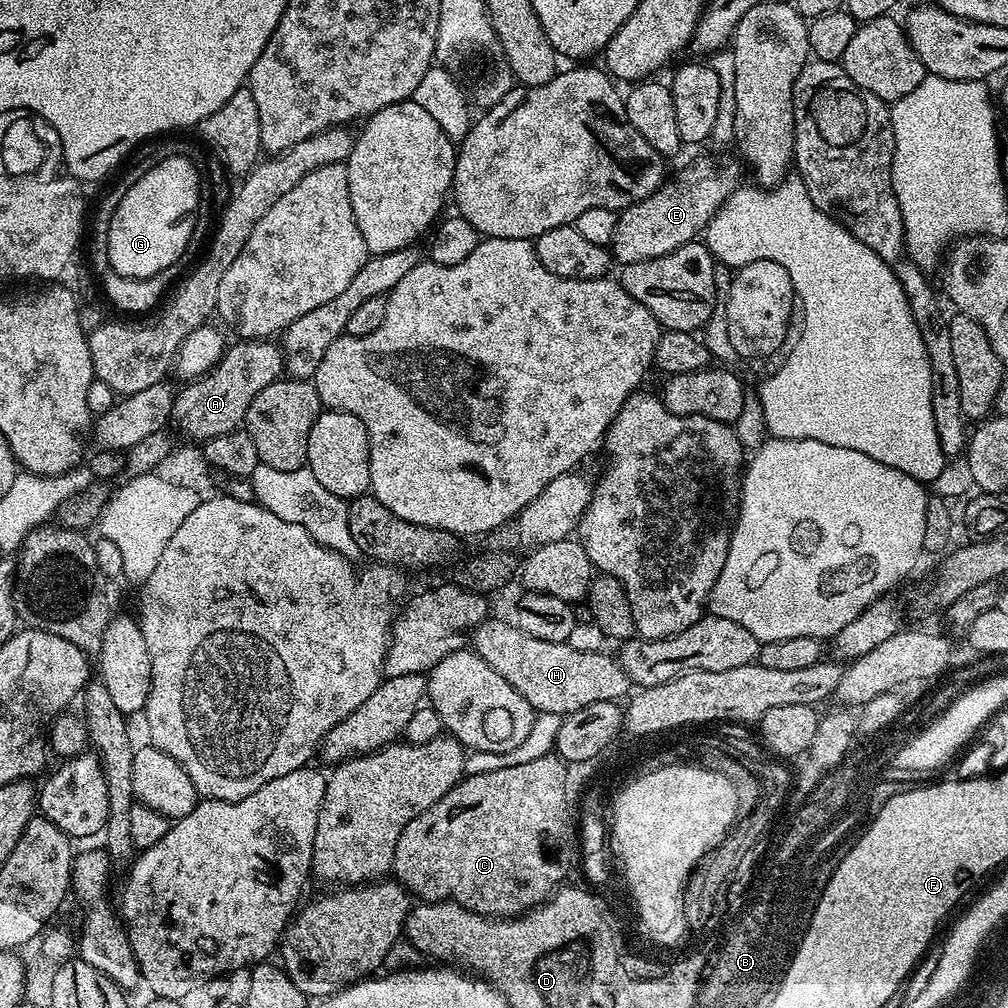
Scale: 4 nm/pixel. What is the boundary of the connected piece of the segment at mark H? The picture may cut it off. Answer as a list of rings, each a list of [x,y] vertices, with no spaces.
[[[489,618],[483,620],[470,633],[470,648],[486,662],[493,670],[498,670],[526,702],[537,713],[549,712],[555,718],[563,718],[574,710],[582,710],[582,706],[590,706],[590,702],[606,702],[607,700],[623,701],[629,695],[630,681],[628,675],[622,670],[619,659],[608,652],[595,652],[586,654],[582,650],[574,650],[564,642],[546,642],[522,630],[511,619]]]

